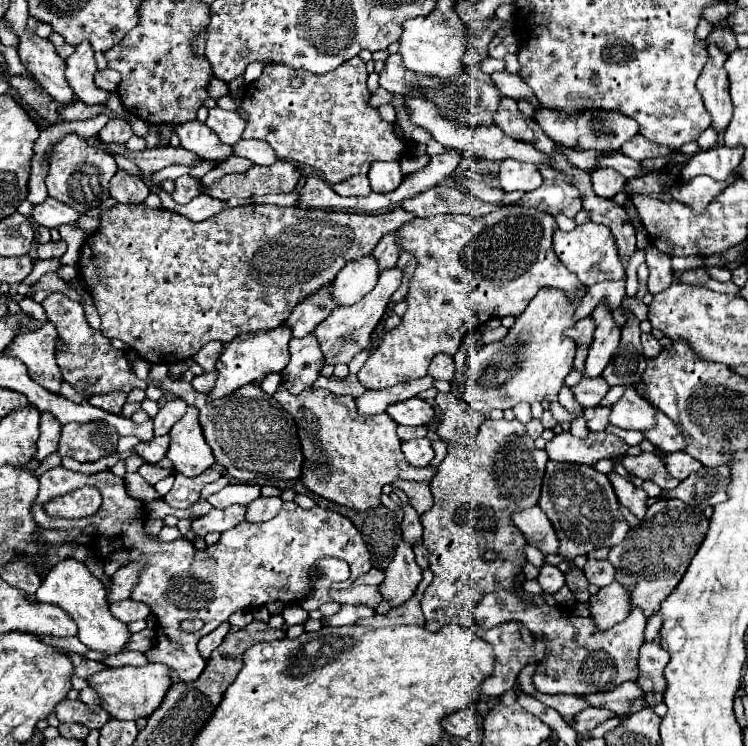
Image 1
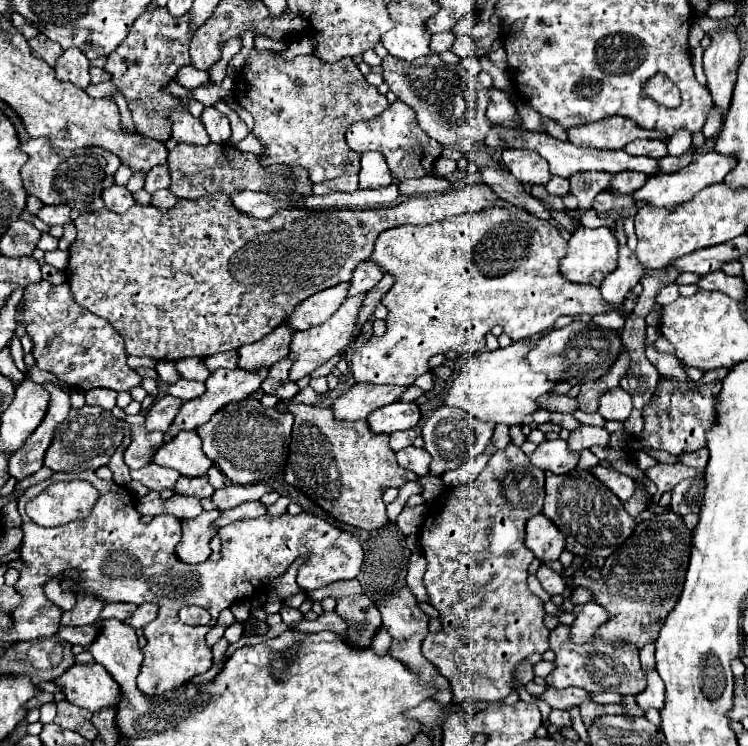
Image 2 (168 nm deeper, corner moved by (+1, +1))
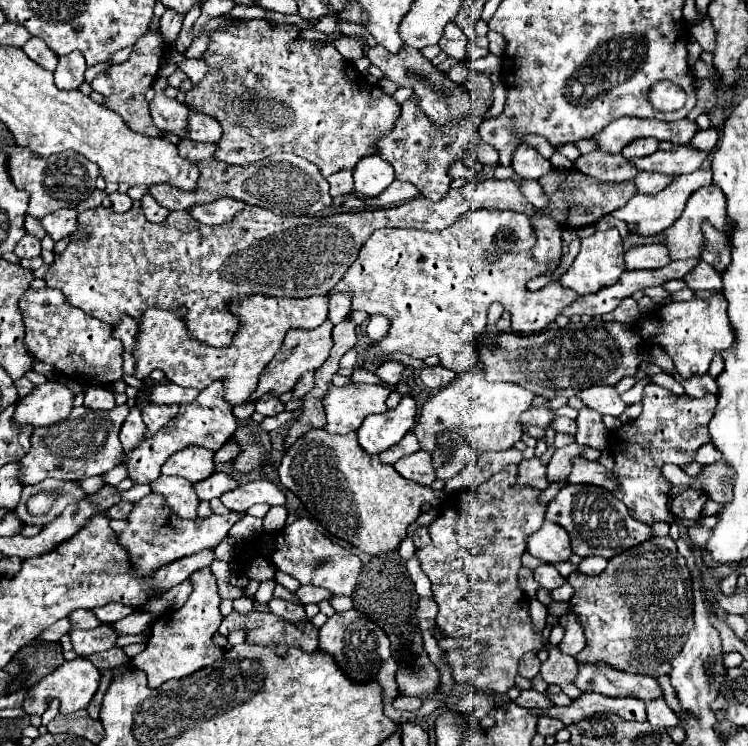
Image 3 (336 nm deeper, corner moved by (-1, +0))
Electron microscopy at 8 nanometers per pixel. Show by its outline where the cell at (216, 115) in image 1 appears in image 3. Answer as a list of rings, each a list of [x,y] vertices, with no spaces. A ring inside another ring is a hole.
[[[190,113],[188,139],[202,141],[202,143],[206,143],[206,141],[218,143],[218,139],[222,139],[222,127],[218,125],[218,121],[214,121],[214,117],[210,117],[206,113]]]

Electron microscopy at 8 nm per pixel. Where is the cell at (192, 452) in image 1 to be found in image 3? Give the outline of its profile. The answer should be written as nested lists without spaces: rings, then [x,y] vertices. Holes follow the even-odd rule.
[[[190,445],[190,449],[180,449],[174,457],[166,459],[162,465],[164,475],[178,475],[188,479],[190,483],[202,481],[214,473],[214,453],[210,449],[202,449],[198,445]]]

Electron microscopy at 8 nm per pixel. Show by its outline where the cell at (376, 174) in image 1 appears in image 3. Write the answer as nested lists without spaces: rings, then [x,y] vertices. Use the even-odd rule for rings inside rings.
[[[368,155],[358,161],[354,167],[354,189],[362,197],[376,197],[388,185],[392,185],[394,173],[388,161],[382,161],[378,155]]]

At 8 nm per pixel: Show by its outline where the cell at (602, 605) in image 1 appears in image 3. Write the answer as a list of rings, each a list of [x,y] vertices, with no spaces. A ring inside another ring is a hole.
[[[566,613],[566,615],[560,617],[560,625],[566,627],[564,639],[558,645],[560,651],[566,653],[566,655],[578,655],[586,645],[582,623],[578,621],[578,617],[574,617],[574,613]]]

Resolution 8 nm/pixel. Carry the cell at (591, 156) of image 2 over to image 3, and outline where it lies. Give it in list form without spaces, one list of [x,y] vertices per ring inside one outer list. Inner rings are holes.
[[[690,145],[676,147],[674,151],[656,151],[648,157],[634,157],[632,165],[638,171],[654,171],[662,175],[682,175],[696,171],[704,159],[706,151],[696,151]]]

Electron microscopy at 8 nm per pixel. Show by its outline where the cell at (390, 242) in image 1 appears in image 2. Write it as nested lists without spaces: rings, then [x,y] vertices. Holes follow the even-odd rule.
[[[362,262],[352,280],[350,280],[350,288],[348,288],[348,296],[356,296],[356,294],[362,294],[366,290],[370,290],[372,286],[376,286],[382,278],[382,272],[380,268],[376,268],[376,264],[370,264],[370,262]]]

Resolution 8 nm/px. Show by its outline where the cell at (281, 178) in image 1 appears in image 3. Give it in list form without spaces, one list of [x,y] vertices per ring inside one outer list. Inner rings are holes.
[[[180,139],[178,143],[180,157],[188,159],[200,169],[196,189],[184,191],[174,185],[152,185],[150,195],[154,195],[156,201],[170,211],[212,203],[220,197],[234,197],[246,201],[248,205],[268,207],[276,215],[314,215],[332,205],[332,197],[328,193],[328,181],[322,177],[320,169],[314,163],[302,157],[292,153],[277,153],[258,163],[252,163],[250,167],[238,167],[238,165],[226,165],[224,161],[214,161],[216,149],[218,147],[214,143],[194,143],[188,139]]]

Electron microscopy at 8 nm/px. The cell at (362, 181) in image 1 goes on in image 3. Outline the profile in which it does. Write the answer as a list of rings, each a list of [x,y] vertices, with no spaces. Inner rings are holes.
[[[338,171],[338,173],[334,173],[334,175],[328,177],[328,183],[330,183],[330,195],[332,195],[334,199],[354,193],[352,171]]]

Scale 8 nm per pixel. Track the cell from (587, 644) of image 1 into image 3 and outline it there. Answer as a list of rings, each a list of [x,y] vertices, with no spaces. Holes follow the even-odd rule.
[[[578,663],[574,685],[584,693],[602,693],[606,697],[636,697],[650,701],[662,695],[654,677],[626,673],[602,663]]]

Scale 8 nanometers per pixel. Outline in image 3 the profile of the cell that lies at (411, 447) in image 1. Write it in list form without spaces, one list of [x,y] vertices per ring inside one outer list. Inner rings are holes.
[[[416,451],[416,453],[410,453],[410,455],[402,457],[402,459],[398,459],[398,461],[394,463],[394,469],[396,469],[402,477],[412,479],[412,481],[416,481],[418,485],[430,485],[430,483],[436,479],[430,461],[432,461],[430,453],[426,453],[426,451]]]

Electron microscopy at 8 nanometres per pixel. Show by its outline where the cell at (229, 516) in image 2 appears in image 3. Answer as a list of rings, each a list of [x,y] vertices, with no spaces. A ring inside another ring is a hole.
[[[150,493],[144,499],[140,499],[138,503],[134,503],[134,509],[128,517],[130,525],[126,531],[122,531],[118,535],[118,541],[128,549],[130,559],[136,565],[136,571],[140,575],[148,575],[170,561],[198,553],[208,547],[216,547],[228,535],[230,527],[238,519],[242,519],[242,513],[236,513],[236,511],[230,511],[226,515],[210,515],[206,519],[198,517],[194,521],[180,519],[180,517],[176,517],[176,513],[166,505],[166,501],[160,495]]]

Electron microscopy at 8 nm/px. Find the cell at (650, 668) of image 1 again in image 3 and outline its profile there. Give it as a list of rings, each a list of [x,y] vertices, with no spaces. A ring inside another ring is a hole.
[[[656,697],[654,701],[648,701],[646,703],[646,711],[648,711],[648,721],[654,727],[676,727],[678,725],[678,717],[666,705],[664,697]]]

